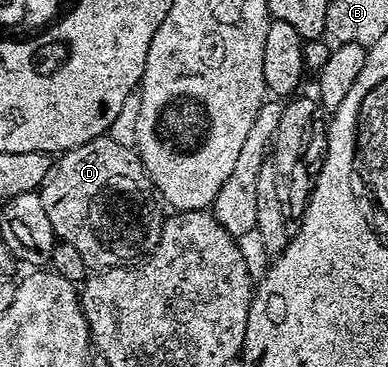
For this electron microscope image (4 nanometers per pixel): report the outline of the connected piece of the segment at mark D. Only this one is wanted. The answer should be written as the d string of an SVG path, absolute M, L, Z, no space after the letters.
M108 135L92 139L75 149L67 149L51 164L37 194L40 203L44 203L44 212L48 214L48 223L52 223L55 238L72 243L90 271L139 264L150 256L162 234L164 212L158 190L150 182L137 152L128 146L120 146Z

